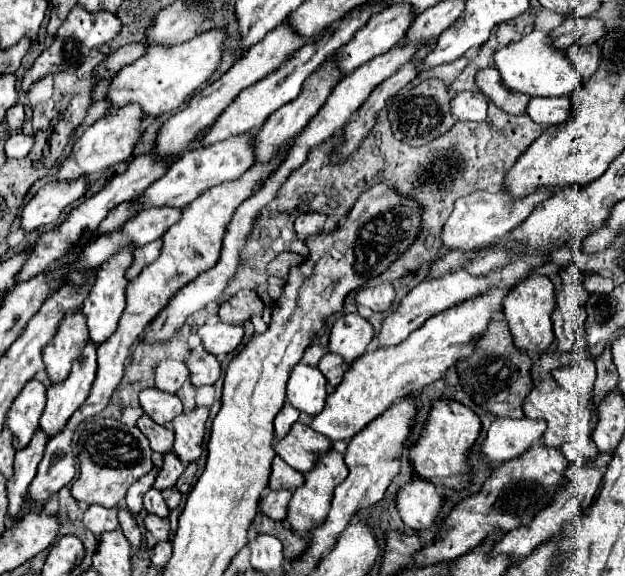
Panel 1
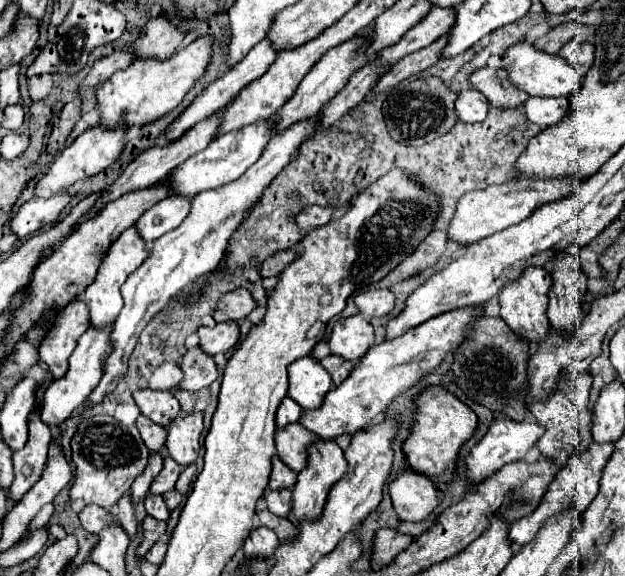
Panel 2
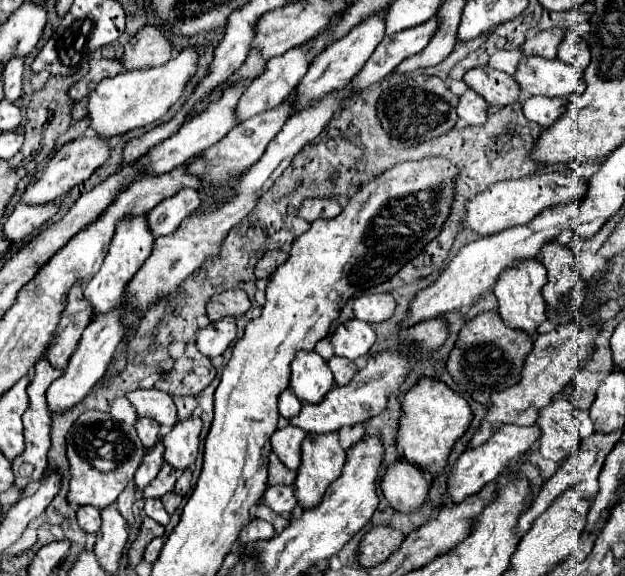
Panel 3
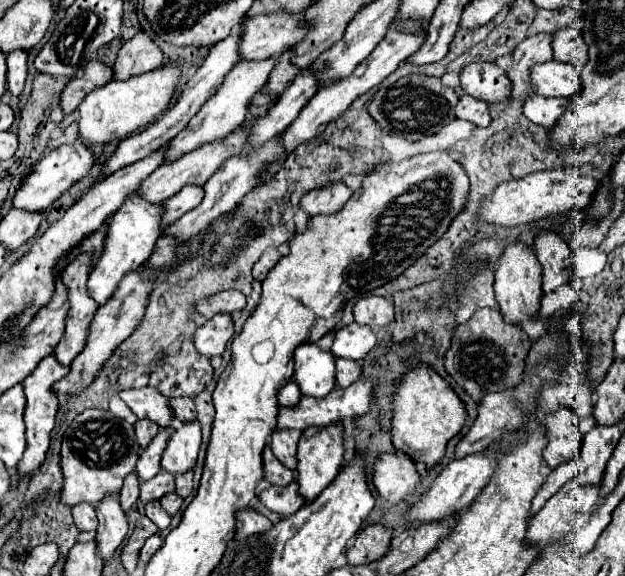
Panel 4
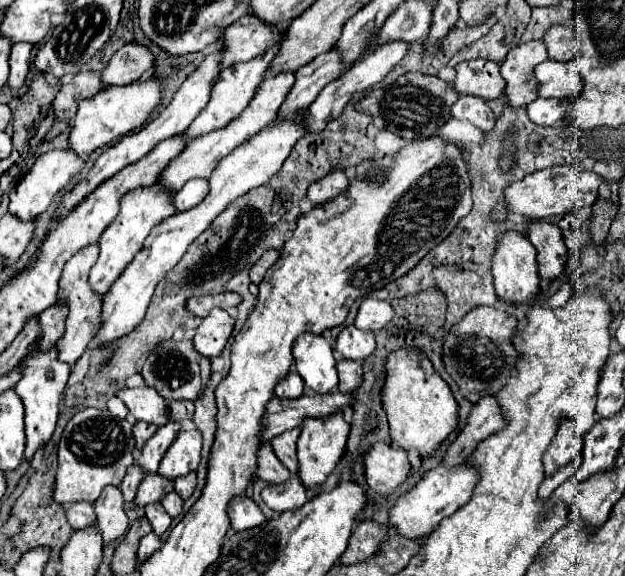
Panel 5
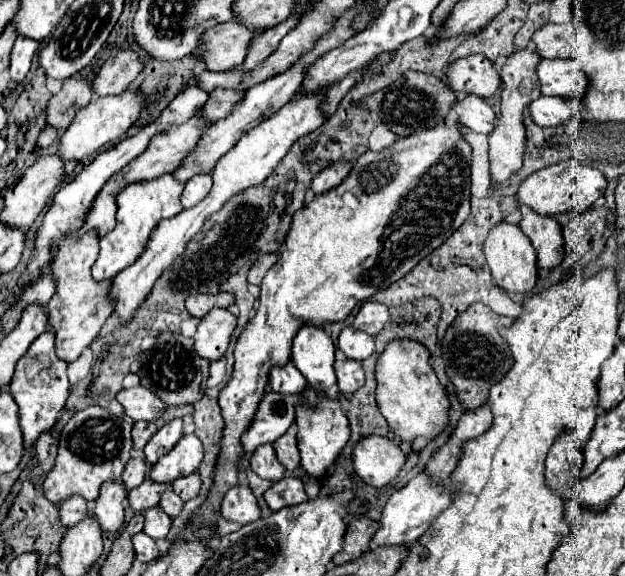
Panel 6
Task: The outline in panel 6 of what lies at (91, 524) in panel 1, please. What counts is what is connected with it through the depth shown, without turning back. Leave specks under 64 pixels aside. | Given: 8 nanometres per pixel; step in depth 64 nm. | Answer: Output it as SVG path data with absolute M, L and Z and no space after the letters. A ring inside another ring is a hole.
M70 496L58 506L58 514L64 526L78 524L88 514L88 502L82 496Z

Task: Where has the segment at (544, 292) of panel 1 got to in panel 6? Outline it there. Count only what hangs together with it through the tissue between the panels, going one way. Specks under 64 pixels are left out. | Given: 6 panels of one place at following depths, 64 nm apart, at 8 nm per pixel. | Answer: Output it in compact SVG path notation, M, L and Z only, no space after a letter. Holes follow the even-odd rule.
M506 220L494 224L494 228L490 228L486 242L484 242L484 256L486 262L492 270L492 278L496 282L496 286L500 286L506 292L530 292L536 284L536 252L532 248L532 242L528 240L528 236L524 236L524 232L520 230L520 226L510 224Z

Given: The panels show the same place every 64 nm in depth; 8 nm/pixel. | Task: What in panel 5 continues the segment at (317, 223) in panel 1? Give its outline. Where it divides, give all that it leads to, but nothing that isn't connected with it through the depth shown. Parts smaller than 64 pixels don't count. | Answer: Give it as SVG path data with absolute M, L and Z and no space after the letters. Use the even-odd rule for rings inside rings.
M336 168L336 172L330 172L328 176L316 180L310 184L308 188L308 198L312 200L312 204L324 204L332 198L336 198L340 192L344 192L348 186L348 178L344 168Z

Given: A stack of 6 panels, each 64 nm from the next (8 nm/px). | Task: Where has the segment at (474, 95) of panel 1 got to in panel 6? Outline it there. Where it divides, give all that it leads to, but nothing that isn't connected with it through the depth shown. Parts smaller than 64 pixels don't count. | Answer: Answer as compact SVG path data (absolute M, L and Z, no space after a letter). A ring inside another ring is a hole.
M466 96L466 100L456 102L454 110L458 114L458 120L480 134L490 134L496 126L496 114L480 96Z

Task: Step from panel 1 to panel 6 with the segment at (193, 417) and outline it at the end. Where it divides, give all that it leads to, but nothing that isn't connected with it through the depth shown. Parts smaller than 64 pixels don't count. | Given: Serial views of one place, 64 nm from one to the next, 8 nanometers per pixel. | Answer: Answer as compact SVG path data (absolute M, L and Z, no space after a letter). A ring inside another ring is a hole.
M186 434L166 456L162 456L150 470L150 480L170 484L180 476L192 474L202 462L202 444L194 434Z

